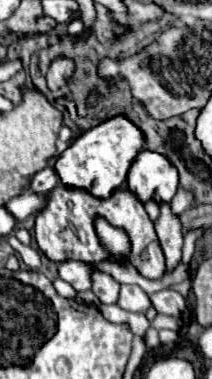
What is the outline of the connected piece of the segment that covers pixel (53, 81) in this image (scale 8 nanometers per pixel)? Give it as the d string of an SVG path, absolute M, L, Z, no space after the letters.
M67 58L54 60L45 76L48 88L55 91L66 85L74 70L73 60L67 60Z

